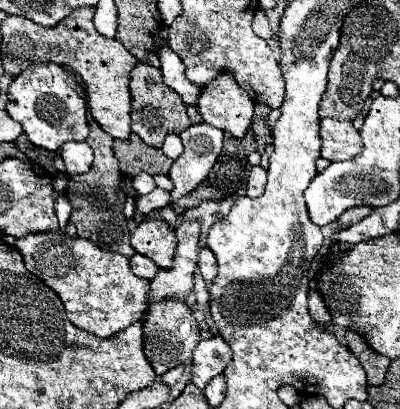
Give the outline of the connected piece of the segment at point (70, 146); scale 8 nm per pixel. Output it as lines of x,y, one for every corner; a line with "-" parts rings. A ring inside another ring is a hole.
67,142
61,146
61,158
67,166
67,174
83,174
91,168
93,162
93,150
83,142

